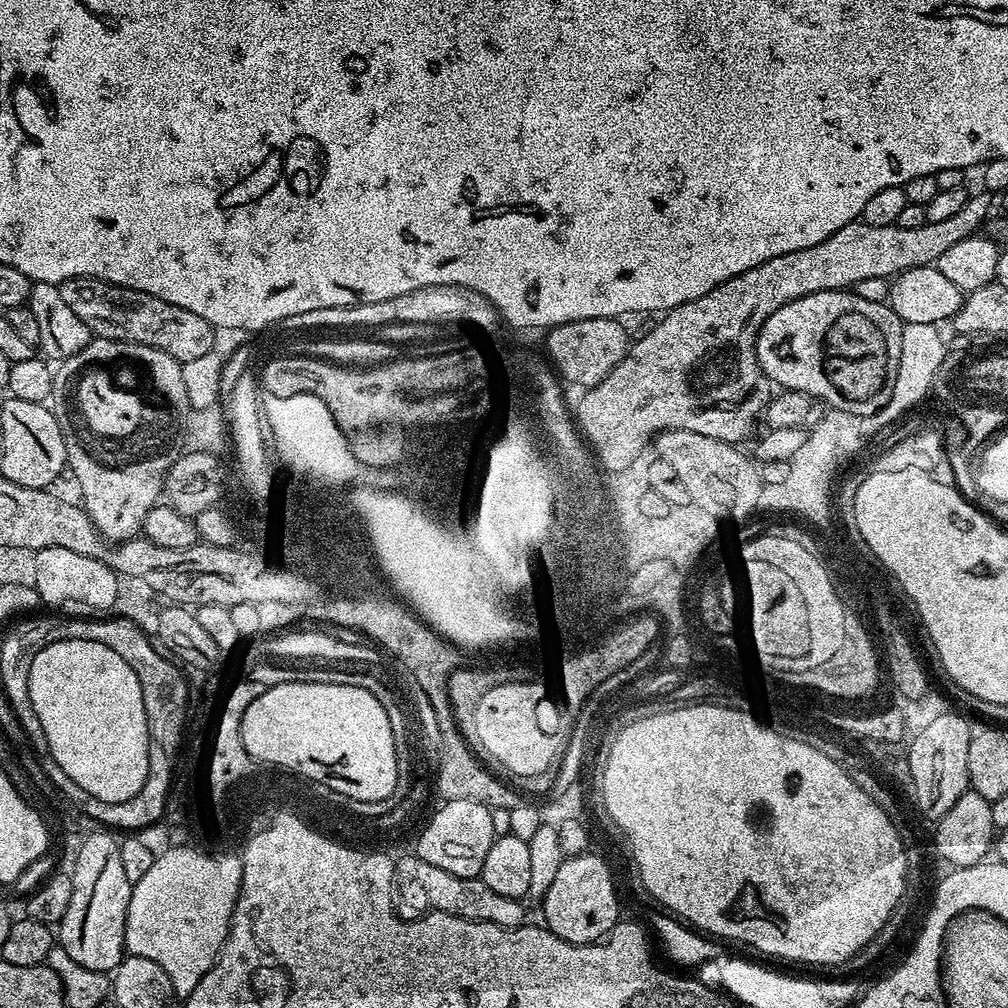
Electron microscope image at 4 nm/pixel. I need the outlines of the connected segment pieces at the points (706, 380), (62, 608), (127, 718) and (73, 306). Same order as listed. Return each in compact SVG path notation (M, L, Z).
M980 190L977 196L976 193L969 195L962 210L942 222L914 226L910 230L901 224L870 226L863 222L853 222L842 226L842 230L834 230L834 234L818 242L818 246L806 246L806 250L778 254L778 258L770 258L770 262L762 262L714 286L714 290L710 290L710 294L702 294L702 298L694 298L676 308L669 308L637 344L635 341L629 347L622 362L618 362L618 366L614 366L614 370L610 370L602 382L587 389L584 424L588 424L588 432L592 432L588 444L636 444L636 448L644 452L646 445L657 433L693 431L694 434L709 435L724 443L739 445L739 440L746 439L755 430L756 419L759 421L765 415L765 408L770 401L770 381L756 357L756 336L766 318L774 314L774 310L806 294L852 290L866 278L888 280L906 270L935 265L948 247L962 242L962 238L977 235L992 204L994 208L993 197L987 191Z
M46 547L35 553L35 584L37 597L53 611L68 616L100 616L109 610L118 598L120 578L112 568L98 562L97 559L87 558L74 550L62 547Z
M89 640L54 642L50 646L46 646L46 650L40 650L30 666L30 702L34 702L34 711L38 713L38 722L42 722L42 730L46 730L46 742L50 742L51 763L68 774L87 793L102 802L125 802L126 799L134 797L138 794L138 790L141 790L147 776L144 717L141 711L140 692L135 677L132 676L129 669L130 666L127 665L126 660L116 654L110 646Z
M93 276L63 280L58 287L66 306L86 322L93 337L154 346L156 350L166 350L170 358L182 365L217 347L217 329L206 322L206 318L190 310L182 310L182 306L174 306L174 302L162 302L162 298L154 298L154 294L123 288Z

